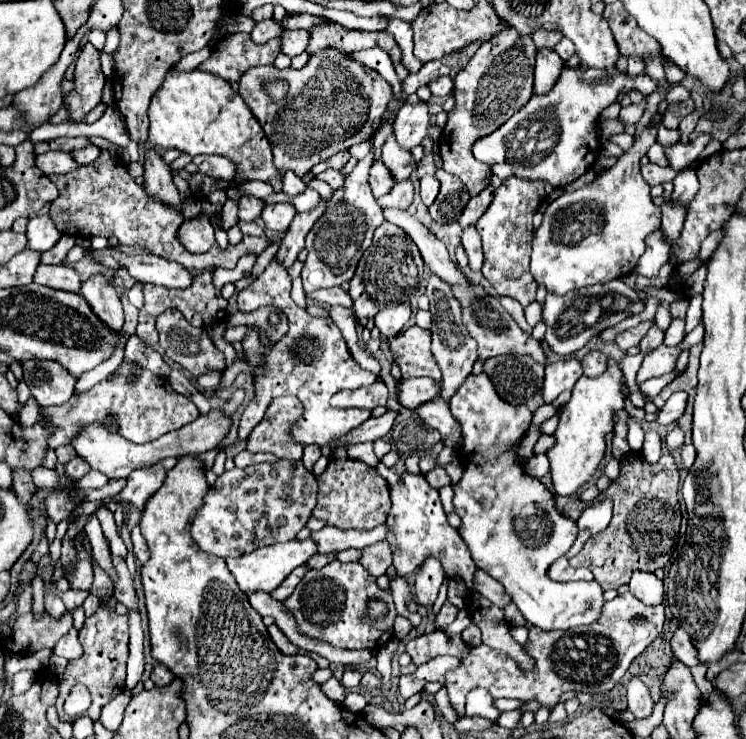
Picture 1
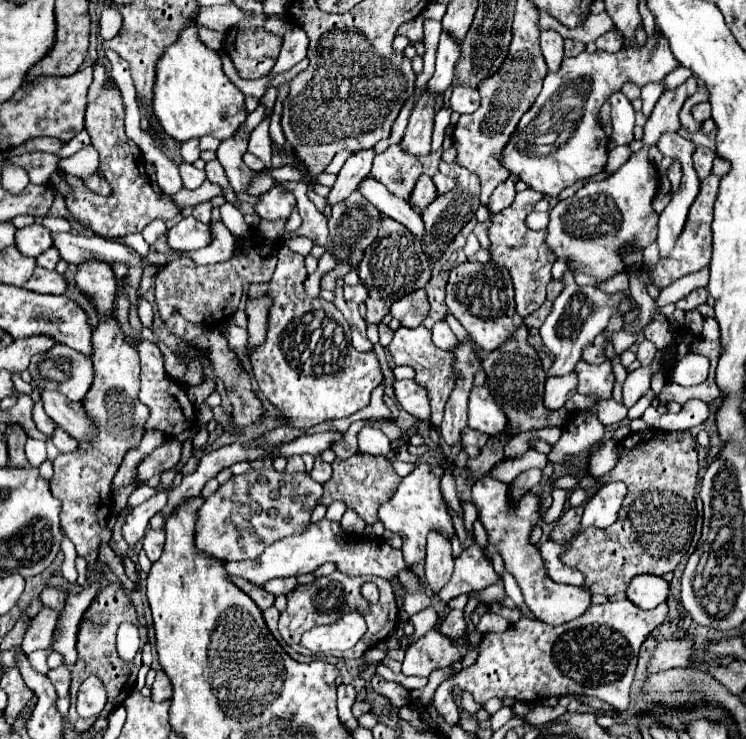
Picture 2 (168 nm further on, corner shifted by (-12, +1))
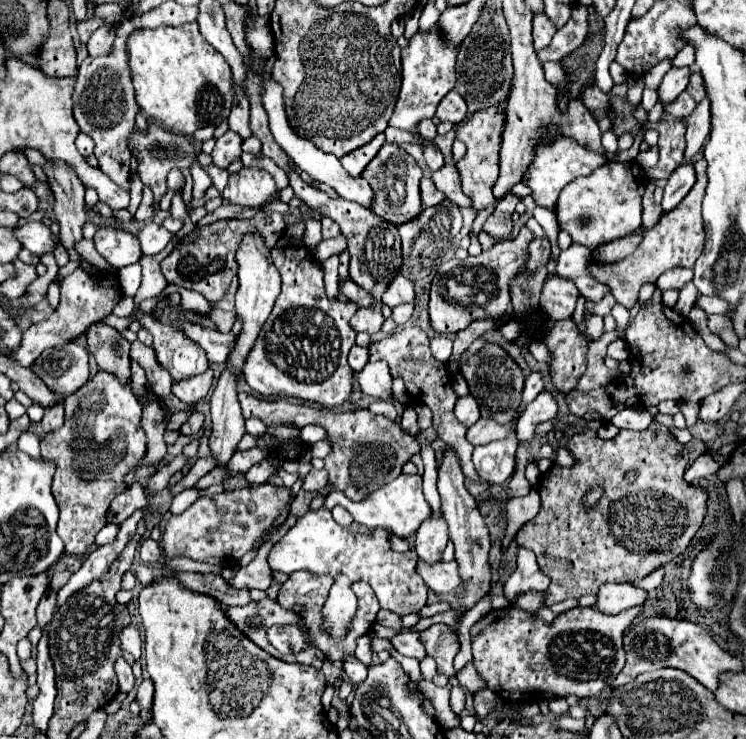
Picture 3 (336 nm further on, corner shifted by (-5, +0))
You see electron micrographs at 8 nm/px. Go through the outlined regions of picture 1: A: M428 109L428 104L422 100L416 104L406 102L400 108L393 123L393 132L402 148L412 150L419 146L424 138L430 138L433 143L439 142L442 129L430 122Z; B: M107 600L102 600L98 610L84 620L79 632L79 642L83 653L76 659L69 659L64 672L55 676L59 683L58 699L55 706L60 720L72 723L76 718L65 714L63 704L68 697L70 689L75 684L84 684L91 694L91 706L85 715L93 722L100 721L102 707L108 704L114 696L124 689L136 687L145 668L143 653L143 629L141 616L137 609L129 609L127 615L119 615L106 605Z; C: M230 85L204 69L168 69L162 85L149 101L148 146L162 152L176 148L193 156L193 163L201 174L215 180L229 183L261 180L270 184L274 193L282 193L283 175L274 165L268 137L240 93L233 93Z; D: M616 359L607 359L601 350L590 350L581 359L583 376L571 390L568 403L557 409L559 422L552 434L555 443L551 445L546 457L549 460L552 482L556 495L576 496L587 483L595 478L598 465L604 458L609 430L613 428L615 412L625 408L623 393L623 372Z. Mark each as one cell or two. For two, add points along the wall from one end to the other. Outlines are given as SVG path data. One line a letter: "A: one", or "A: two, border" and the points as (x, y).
A: one
B: two, border (127, 615), (128, 657), (124, 680), (126, 687)
C: two, border (193, 157), (198, 154), (226, 155), (235, 164), (236, 173), (234, 179)
D: two, border (607, 359), (603, 372), (595, 376), (583, 375)

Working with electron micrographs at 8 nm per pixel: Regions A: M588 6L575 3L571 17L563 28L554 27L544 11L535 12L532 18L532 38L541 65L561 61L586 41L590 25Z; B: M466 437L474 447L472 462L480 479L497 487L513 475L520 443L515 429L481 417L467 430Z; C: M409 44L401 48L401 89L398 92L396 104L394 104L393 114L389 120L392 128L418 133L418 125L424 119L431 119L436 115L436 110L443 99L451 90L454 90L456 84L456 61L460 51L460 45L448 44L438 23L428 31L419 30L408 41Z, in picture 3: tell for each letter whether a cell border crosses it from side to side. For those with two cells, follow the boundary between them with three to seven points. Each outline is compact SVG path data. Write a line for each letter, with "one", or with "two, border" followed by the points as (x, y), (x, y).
A: two, border (558, 29), (548, 44), (536, 51)
B: two, border (512, 429), (501, 438), (494, 439), (488, 443), (478, 444), (474, 447)
C: one

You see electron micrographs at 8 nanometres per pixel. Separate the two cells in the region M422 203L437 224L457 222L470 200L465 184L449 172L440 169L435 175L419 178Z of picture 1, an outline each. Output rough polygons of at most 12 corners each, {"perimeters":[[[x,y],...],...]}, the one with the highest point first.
{"perimeters":[[[436,170],[440,188],[428,214],[457,222],[470,200],[458,176]],[[435,175],[419,178],[422,203],[430,207],[439,193]]]}

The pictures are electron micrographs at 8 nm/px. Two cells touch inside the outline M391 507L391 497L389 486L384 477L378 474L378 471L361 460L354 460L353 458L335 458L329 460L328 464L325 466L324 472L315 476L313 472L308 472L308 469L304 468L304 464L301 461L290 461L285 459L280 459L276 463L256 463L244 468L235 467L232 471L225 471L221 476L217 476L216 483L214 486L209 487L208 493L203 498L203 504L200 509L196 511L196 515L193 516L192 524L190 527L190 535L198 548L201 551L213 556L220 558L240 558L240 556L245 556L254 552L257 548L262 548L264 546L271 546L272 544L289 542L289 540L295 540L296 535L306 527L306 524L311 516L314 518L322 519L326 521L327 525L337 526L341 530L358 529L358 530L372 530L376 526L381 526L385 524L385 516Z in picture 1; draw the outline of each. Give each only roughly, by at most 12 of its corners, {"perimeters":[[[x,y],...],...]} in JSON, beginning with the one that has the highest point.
{"perimeters":[[[353,458],[315,477],[311,516],[372,530],[391,507],[388,483]],[[301,461],[217,476],[193,516],[201,551],[295,540],[317,504]]]}

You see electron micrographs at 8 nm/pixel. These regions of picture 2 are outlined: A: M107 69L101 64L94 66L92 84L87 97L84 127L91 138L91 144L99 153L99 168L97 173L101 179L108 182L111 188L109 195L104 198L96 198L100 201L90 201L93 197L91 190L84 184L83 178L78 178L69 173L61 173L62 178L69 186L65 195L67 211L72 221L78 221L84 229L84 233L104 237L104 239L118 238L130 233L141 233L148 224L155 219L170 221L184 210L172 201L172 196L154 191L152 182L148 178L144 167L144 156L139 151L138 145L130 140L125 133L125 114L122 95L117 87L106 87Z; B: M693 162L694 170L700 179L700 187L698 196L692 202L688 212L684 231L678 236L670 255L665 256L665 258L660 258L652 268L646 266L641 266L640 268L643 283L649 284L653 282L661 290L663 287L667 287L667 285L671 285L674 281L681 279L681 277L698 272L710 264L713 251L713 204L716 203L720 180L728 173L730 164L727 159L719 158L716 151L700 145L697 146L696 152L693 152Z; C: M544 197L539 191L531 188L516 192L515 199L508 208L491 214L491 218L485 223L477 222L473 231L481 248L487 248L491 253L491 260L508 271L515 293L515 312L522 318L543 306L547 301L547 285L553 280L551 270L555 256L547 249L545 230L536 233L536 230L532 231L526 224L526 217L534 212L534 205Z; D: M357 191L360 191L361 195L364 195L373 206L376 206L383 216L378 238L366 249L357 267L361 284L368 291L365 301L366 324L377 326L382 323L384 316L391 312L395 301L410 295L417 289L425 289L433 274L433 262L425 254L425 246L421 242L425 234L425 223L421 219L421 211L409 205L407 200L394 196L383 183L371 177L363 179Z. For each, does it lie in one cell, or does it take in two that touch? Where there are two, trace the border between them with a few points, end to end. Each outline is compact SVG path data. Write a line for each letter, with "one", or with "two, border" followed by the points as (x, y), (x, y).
A: one
B: two, border (716, 155), (712, 161), (709, 173), (701, 182)
C: two, border (490, 219), (487, 228), (488, 248)
D: two, border (383, 216), (400, 222), (420, 238)

